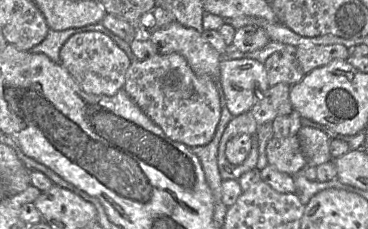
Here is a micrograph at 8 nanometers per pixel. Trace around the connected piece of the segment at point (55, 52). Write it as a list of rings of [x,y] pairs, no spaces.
[[[100,23],[87,25],[80,28],[71,28],[63,31],[53,31],[49,29],[46,38],[37,46],[31,48],[29,52],[35,54],[44,54],[52,62],[60,63],[60,49],[62,46],[72,35],[83,32],[101,32],[105,34],[126,53],[131,62],[137,60],[129,46],[129,43],[113,34]]]

